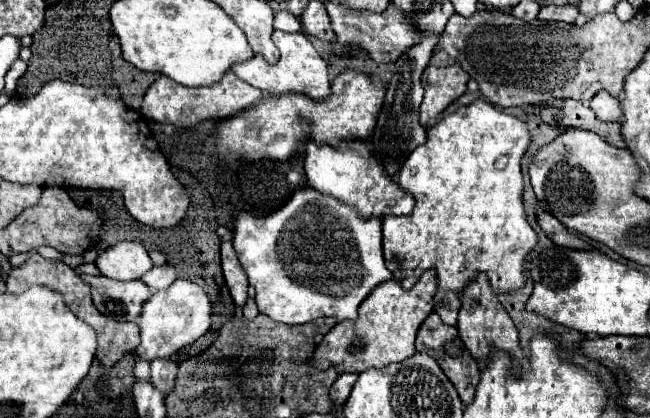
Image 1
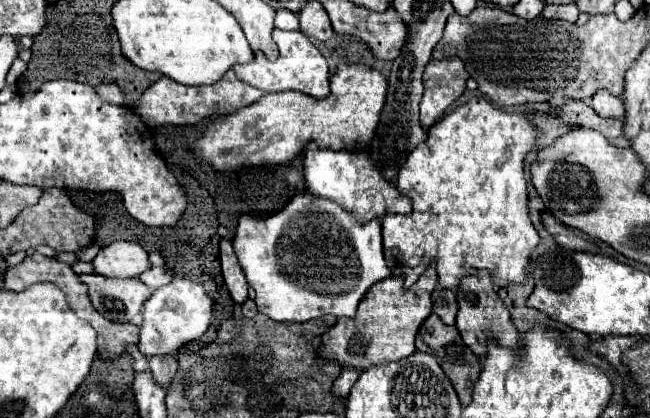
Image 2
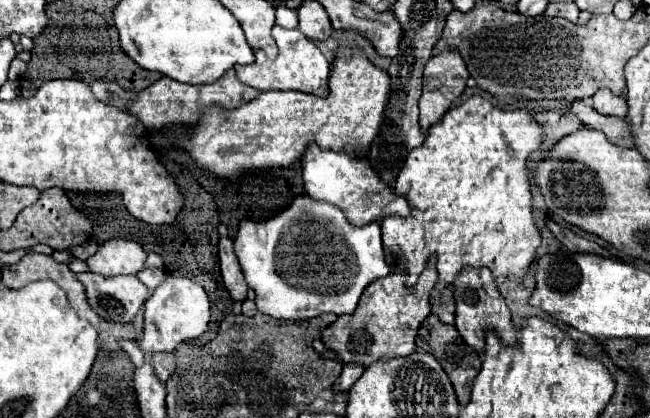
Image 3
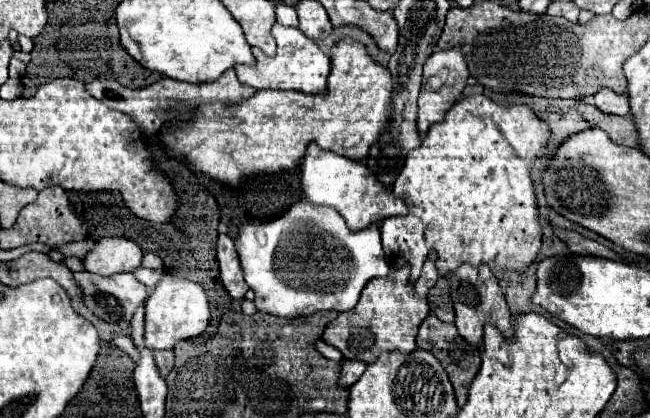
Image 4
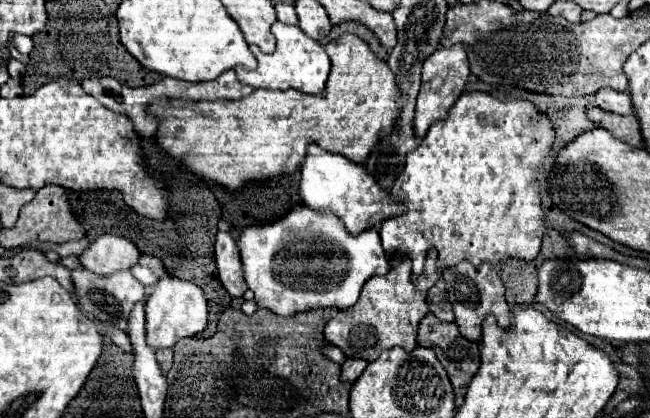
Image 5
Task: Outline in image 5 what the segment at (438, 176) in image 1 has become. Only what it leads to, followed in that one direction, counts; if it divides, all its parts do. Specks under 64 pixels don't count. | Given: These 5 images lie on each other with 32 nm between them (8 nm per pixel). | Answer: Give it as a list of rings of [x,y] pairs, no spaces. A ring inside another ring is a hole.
[[[474,90],[474,92],[468,92],[468,94],[462,94],[456,104],[450,108],[448,116],[444,120],[438,120],[430,126],[428,134],[420,140],[418,148],[414,148],[412,152],[408,152],[406,156],[406,166],[404,166],[404,172],[398,176],[396,184],[392,186],[390,190],[390,196],[392,200],[396,202],[402,202],[406,206],[406,212],[396,216],[396,218],[390,218],[390,220],[384,220],[382,226],[380,226],[380,238],[382,238],[382,246],[384,246],[384,252],[388,256],[388,262],[390,266],[396,266],[398,264],[398,248],[404,256],[408,256],[412,260],[412,274],[418,276],[422,272],[422,266],[424,266],[424,260],[426,260],[426,252],[430,248],[436,248],[438,250],[438,266],[444,268],[444,266],[456,266],[460,260],[470,260],[472,264],[484,264],[484,262],[490,262],[490,264],[498,264],[498,262],[504,262],[506,258],[522,258],[522,260],[534,260],[536,254],[540,252],[540,242],[546,234],[546,216],[544,216],[544,210],[542,210],[542,196],[540,196],[540,180],[538,180],[538,172],[540,168],[544,168],[544,162],[550,158],[550,150],[552,150],[552,144],[556,140],[556,124],[558,120],[564,118],[564,112],[562,110],[538,110],[530,100],[524,100],[524,98],[514,98],[514,96],[504,96],[502,100],[498,96],[492,96],[488,92],[480,92],[480,90]]]

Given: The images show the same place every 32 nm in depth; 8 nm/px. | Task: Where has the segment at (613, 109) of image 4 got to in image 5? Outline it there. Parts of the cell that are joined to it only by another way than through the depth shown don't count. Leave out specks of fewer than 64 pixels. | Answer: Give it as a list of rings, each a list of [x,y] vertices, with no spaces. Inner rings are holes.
[[[602,88],[594,94],[594,102],[614,114],[632,114],[634,106],[630,100],[630,92],[616,92],[612,88]]]

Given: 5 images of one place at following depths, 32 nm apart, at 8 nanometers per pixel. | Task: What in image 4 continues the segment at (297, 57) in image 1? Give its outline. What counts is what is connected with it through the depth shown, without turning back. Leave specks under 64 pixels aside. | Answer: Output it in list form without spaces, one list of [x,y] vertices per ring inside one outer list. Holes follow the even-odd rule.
[[[274,24],[272,26],[272,36],[276,38],[278,50],[276,56],[266,56],[260,52],[260,48],[252,48],[254,56],[256,56],[256,66],[235,66],[235,72],[240,82],[256,88],[256,90],[264,90],[264,88],[272,88],[272,90],[300,90],[306,94],[320,94],[326,90],[326,78],[330,74],[330,58],[322,52],[322,48],[310,40],[300,28],[290,28],[290,26],[282,26],[282,24]]]

